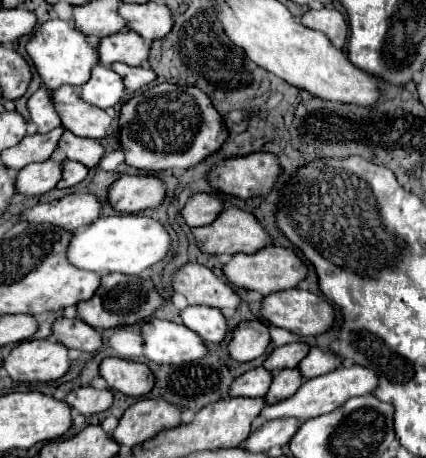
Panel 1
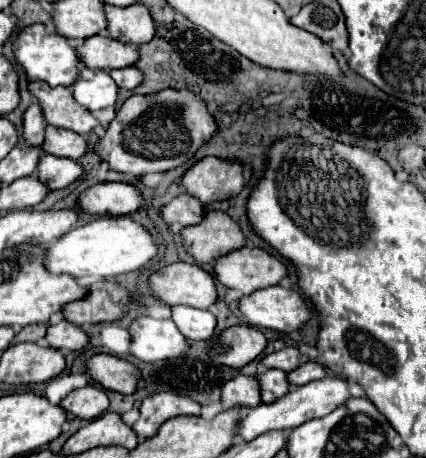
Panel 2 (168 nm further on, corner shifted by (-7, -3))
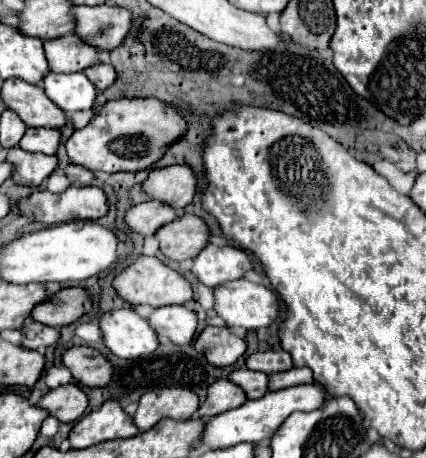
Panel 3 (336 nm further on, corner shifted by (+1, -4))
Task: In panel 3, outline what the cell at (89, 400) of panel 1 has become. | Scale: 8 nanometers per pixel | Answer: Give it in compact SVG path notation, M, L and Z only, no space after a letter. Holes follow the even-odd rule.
M68 383L68 385L60 385L56 389L50 389L46 395L40 397L40 401L36 405L40 409L48 411L52 417L56 417L62 423L74 423L86 411L88 399L78 385Z

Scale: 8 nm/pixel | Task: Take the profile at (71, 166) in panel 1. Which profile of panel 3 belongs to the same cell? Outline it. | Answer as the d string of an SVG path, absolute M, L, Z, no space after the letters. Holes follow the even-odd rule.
M20 147L8 149L8 163L14 165L12 181L28 187L38 187L58 165L58 159L54 155L44 153L28 153Z

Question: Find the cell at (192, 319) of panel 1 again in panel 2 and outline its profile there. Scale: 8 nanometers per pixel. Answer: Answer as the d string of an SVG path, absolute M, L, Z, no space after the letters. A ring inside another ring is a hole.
M174 306L172 320L188 340L210 340L216 328L216 316L210 310Z

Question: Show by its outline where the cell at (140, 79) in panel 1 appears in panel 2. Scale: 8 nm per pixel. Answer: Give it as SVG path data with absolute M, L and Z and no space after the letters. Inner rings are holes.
M128 66L128 68L120 68L120 70L110 70L110 76L116 80L116 84L122 90L134 90L136 86L142 84L144 80L144 72L138 66Z

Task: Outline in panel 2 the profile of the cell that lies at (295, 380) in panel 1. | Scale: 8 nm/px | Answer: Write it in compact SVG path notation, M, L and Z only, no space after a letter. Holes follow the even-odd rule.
M266 370L260 376L260 386L262 386L262 402L264 404L272 404L290 392L288 376L286 376L286 372L280 372L280 370Z

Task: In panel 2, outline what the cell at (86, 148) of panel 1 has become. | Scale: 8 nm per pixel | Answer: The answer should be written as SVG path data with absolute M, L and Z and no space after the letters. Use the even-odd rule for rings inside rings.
M48 126L46 142L42 148L46 154L52 154L52 156L80 160L88 152L88 140L72 130Z

